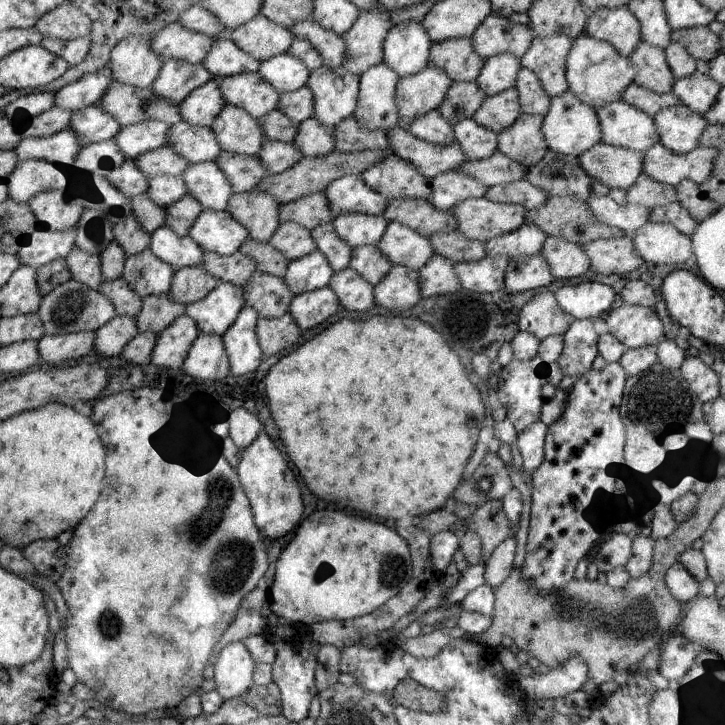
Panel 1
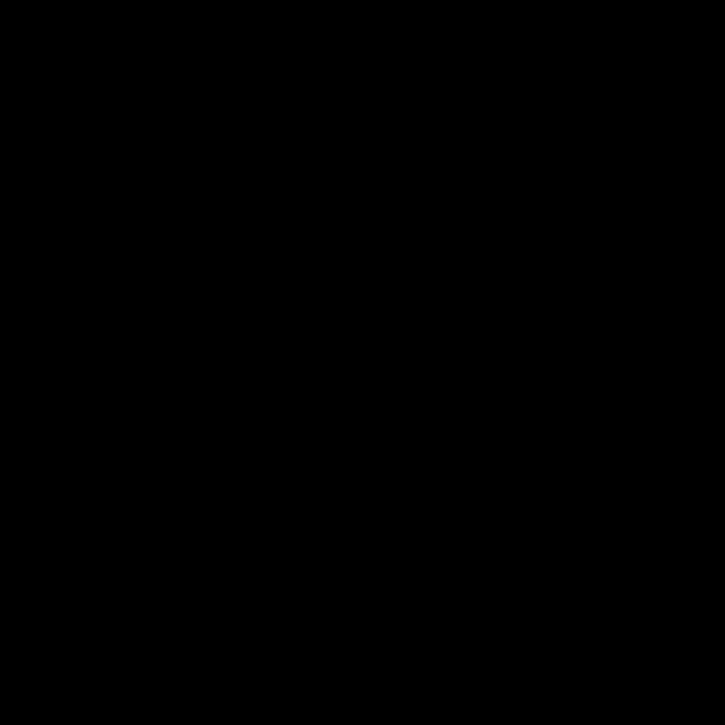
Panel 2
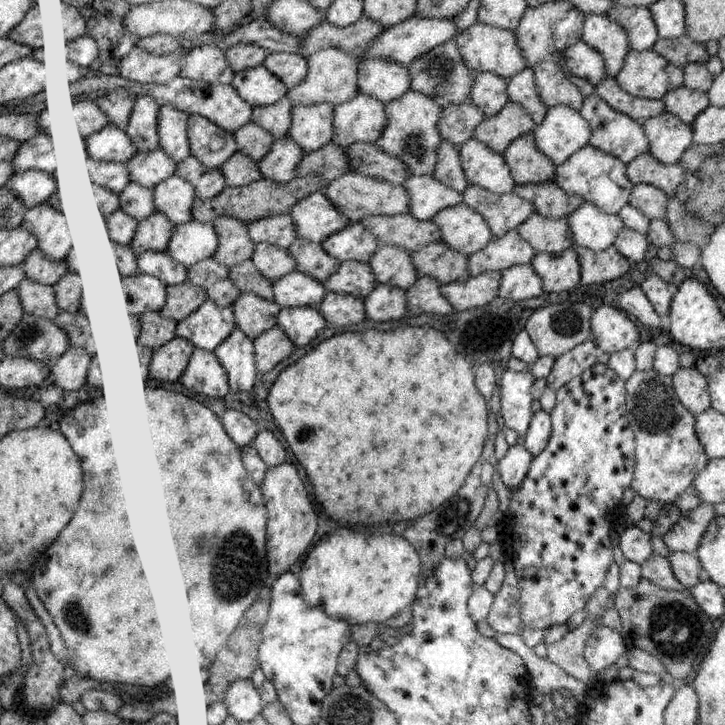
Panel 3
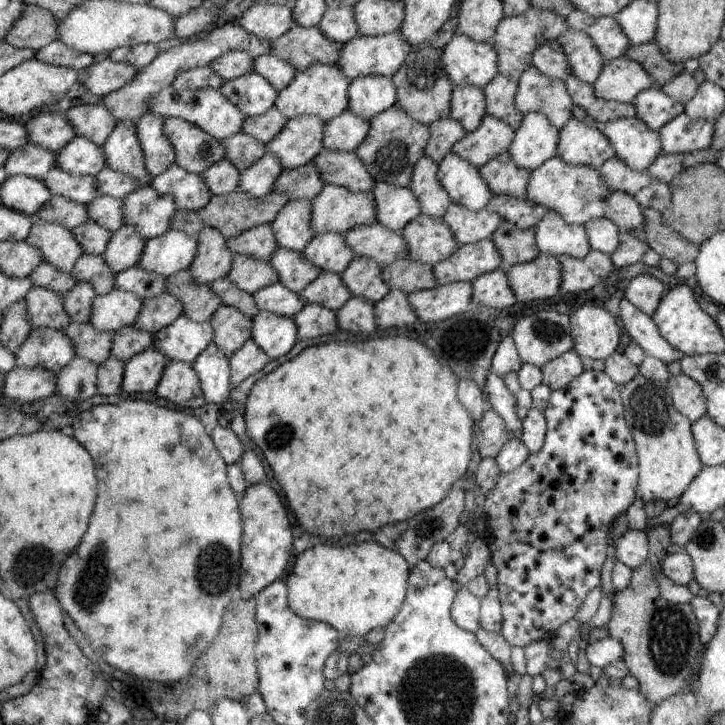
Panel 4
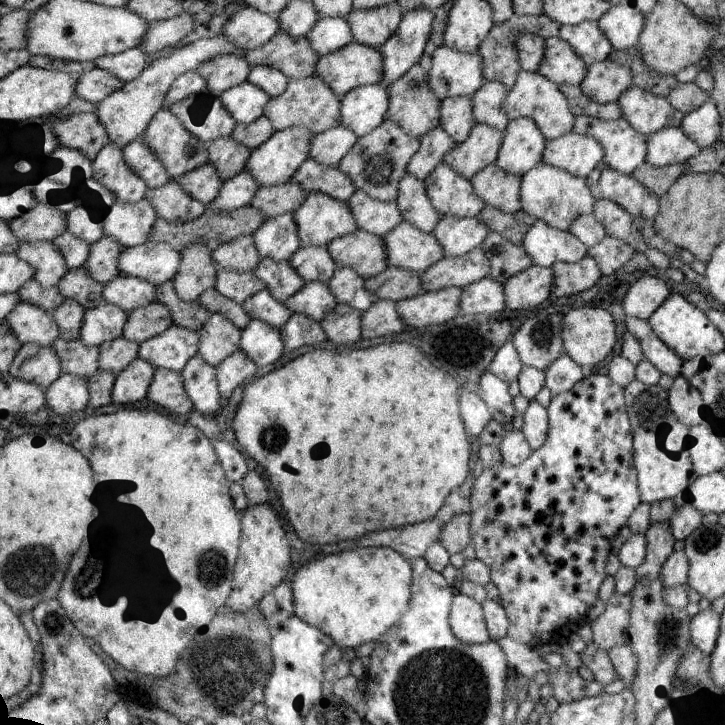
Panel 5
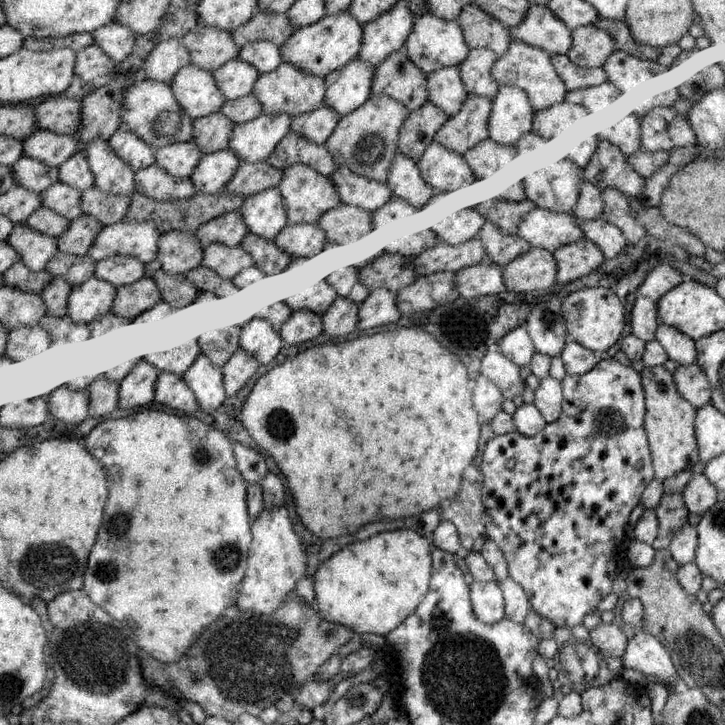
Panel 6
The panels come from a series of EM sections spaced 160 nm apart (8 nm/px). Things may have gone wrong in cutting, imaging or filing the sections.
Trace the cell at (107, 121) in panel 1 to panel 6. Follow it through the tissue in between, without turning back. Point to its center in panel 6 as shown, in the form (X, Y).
(3, 151)

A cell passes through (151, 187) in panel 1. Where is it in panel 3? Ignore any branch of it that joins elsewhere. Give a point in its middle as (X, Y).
(138, 203)

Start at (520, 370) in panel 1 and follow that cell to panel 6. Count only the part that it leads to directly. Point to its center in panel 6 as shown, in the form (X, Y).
(506, 375)

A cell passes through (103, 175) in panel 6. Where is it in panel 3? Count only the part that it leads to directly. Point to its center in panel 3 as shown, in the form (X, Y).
(144, 131)

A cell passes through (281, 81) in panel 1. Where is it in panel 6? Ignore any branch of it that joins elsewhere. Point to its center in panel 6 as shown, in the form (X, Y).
(235, 79)

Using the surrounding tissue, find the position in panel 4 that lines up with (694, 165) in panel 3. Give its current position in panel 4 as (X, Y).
(680, 168)

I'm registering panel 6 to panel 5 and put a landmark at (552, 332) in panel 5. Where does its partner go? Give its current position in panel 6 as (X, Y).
(563, 311)

